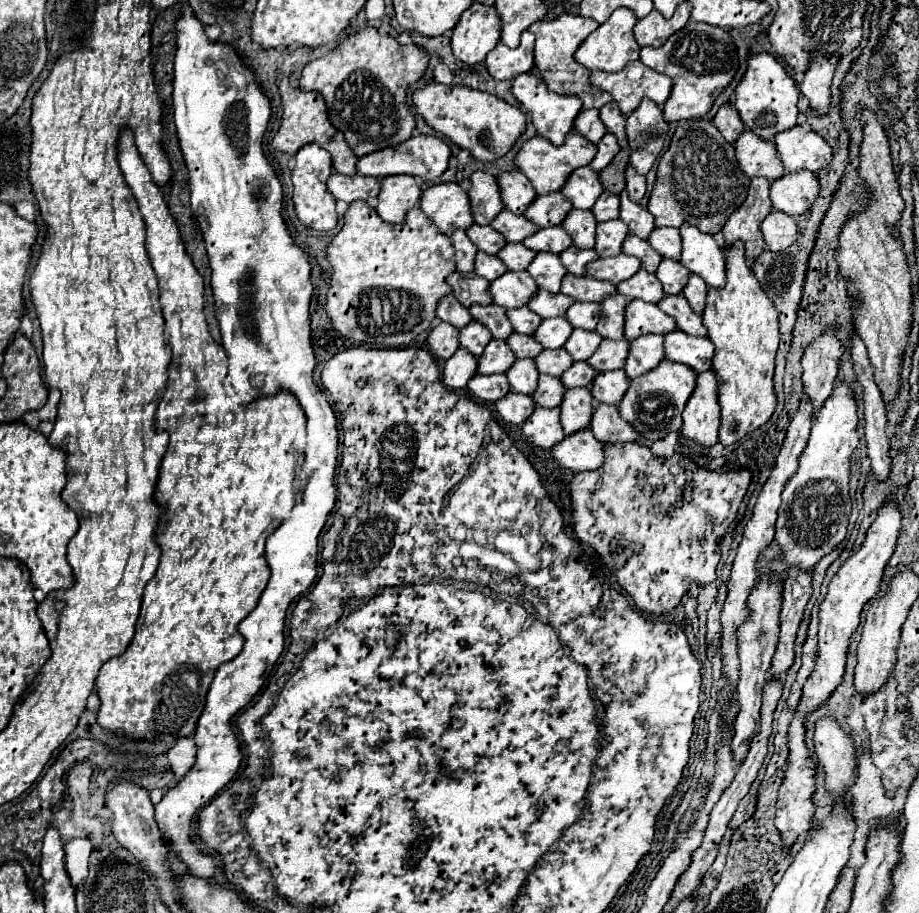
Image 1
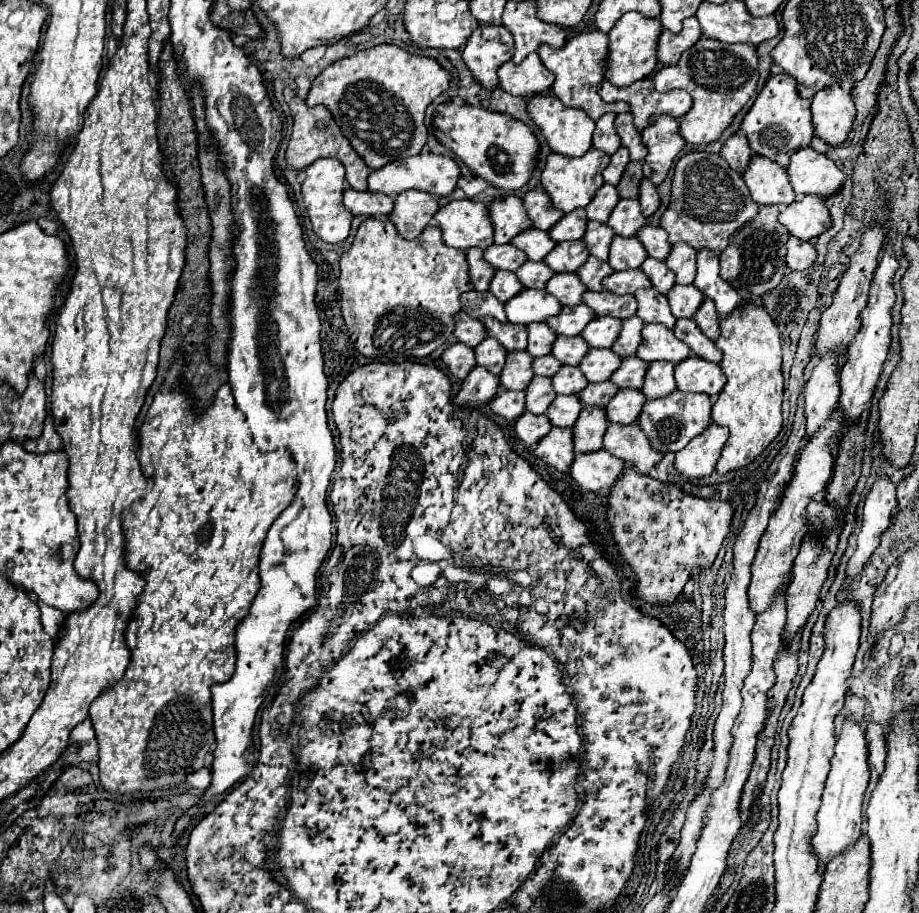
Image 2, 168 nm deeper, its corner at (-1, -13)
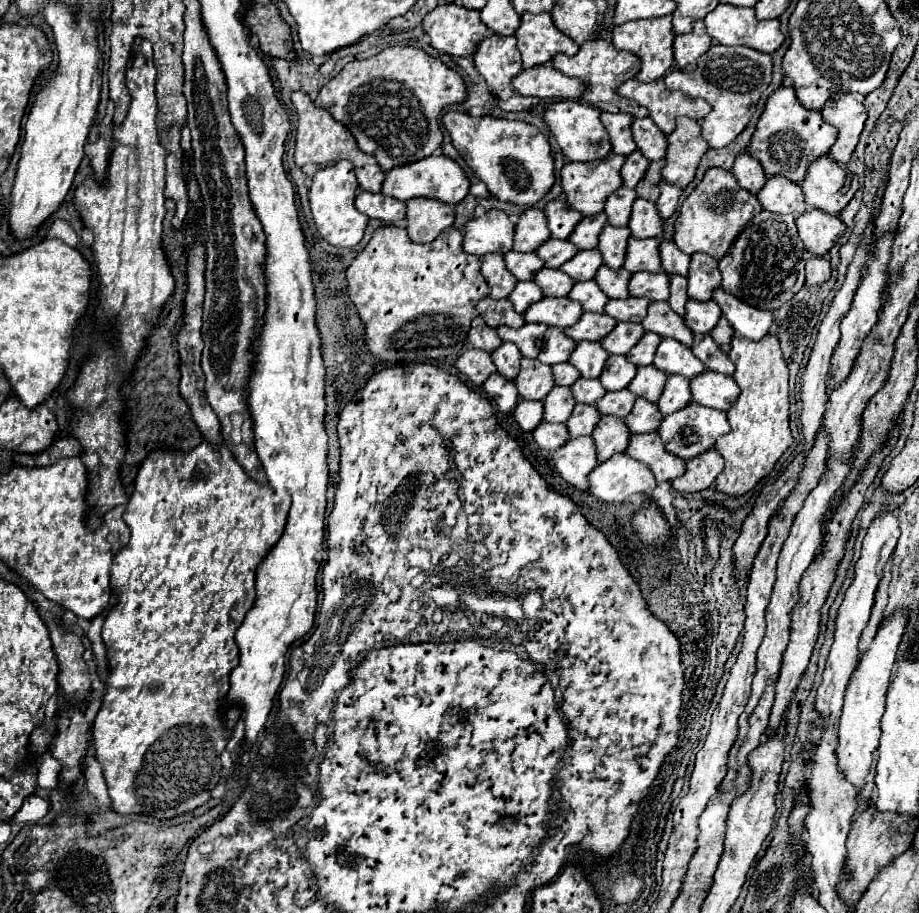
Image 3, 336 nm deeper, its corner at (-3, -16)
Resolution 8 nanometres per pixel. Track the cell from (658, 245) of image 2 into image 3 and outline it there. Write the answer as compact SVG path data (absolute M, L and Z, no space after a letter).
M669 240L661 242L661 266L667 274L687 276L689 262L691 262L691 256L683 254L673 242L669 242Z

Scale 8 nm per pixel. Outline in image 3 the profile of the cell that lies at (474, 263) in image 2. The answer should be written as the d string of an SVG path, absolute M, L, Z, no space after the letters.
M489 254L483 258L483 266L481 272L485 276L485 280L489 282L491 288L491 298L509 298L509 294L513 292L517 278L507 270L503 254Z

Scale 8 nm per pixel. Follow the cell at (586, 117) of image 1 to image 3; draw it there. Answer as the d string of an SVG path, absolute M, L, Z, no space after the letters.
M603 112L601 114L601 122L605 122L605 128L611 136L611 144L613 144L613 152L615 154L623 154L629 156L637 150L637 144L633 140L631 134L631 122L635 118L631 114L613 114L613 112Z

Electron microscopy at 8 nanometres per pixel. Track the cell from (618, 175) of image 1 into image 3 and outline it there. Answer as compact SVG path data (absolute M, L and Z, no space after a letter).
M665 160L651 162L649 172L645 174L645 180L635 188L637 198L647 198L649 202L655 202L659 198L659 182L661 182L661 170L665 166Z

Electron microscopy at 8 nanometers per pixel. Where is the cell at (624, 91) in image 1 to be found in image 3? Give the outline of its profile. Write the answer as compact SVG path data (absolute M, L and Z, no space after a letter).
M631 78L619 86L619 94L649 108L651 118L665 134L671 134L675 130L675 120L679 116L701 120L711 112L711 106L705 100L691 98L679 90L667 90L661 78L653 82Z

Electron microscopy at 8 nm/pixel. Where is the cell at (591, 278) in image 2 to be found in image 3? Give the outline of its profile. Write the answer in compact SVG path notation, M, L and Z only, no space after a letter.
M601 266L601 272L597 272L595 282L609 298L627 298L629 296L629 290L627 290L629 278L631 278L631 272L627 272L625 268L611 270L607 266Z

